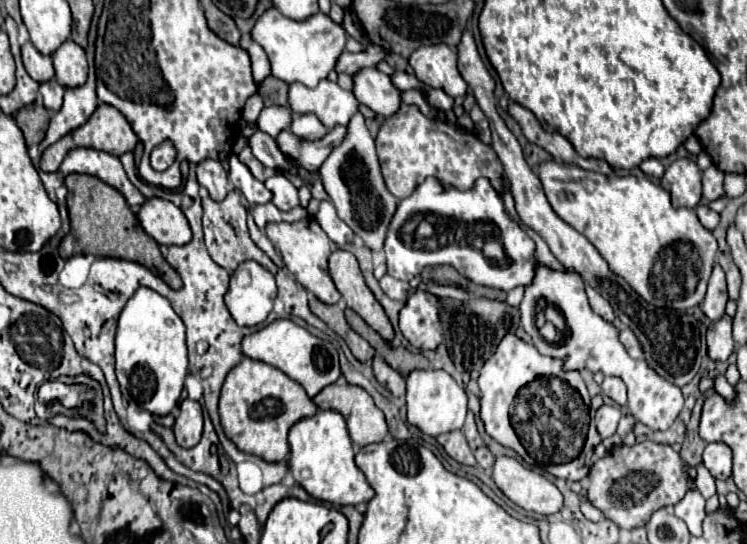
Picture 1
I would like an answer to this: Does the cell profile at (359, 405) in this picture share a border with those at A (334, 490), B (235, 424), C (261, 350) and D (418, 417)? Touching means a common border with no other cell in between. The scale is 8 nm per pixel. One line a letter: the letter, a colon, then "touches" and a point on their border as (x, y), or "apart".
A: touches (344, 421)
B: touches (314, 404)
C: touches (324, 387)
D: apart

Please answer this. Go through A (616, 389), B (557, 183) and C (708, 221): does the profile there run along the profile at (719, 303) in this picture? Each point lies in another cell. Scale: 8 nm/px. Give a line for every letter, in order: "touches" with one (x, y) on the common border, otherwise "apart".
A: apart
B: touches (707, 284)
C: apart

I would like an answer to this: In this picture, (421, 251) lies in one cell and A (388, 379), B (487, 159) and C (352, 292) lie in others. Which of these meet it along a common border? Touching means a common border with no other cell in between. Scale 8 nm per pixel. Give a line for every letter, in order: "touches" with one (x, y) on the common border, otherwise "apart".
A: apart
B: touches (453, 187)
C: apart

